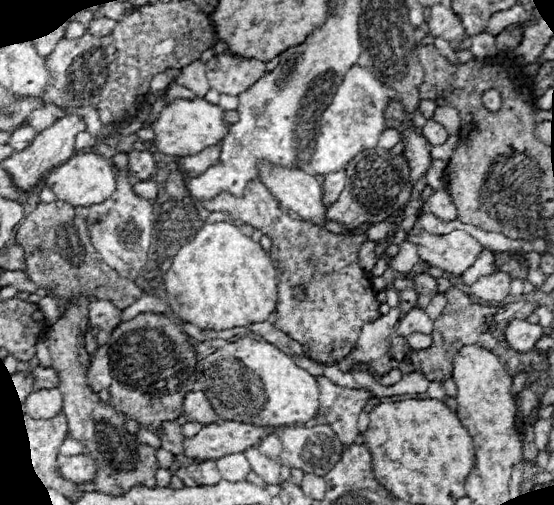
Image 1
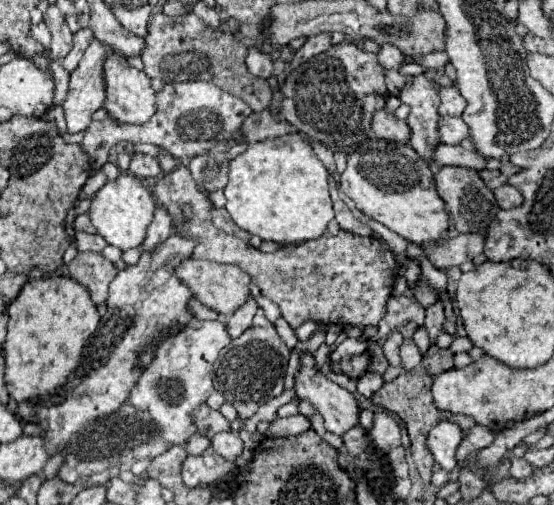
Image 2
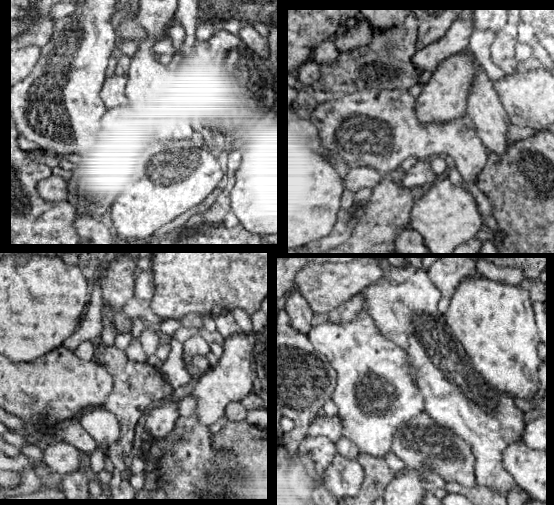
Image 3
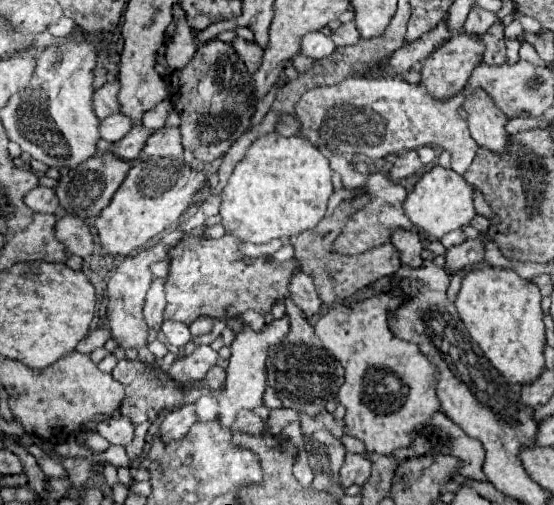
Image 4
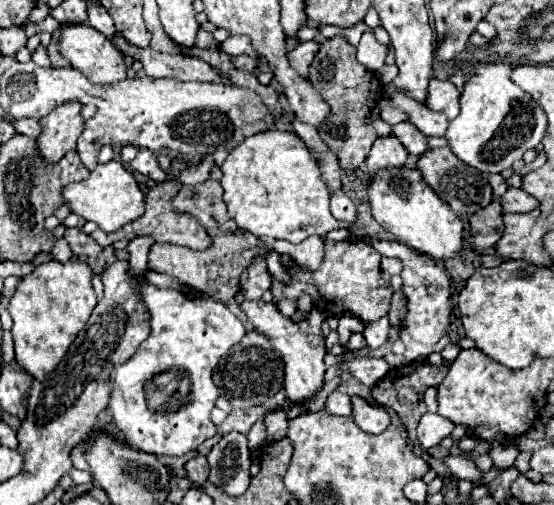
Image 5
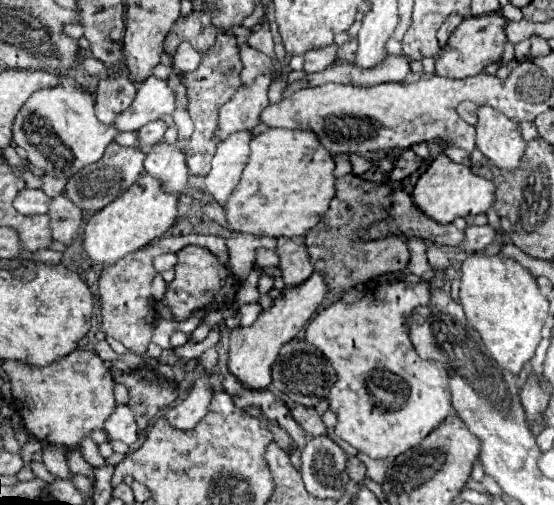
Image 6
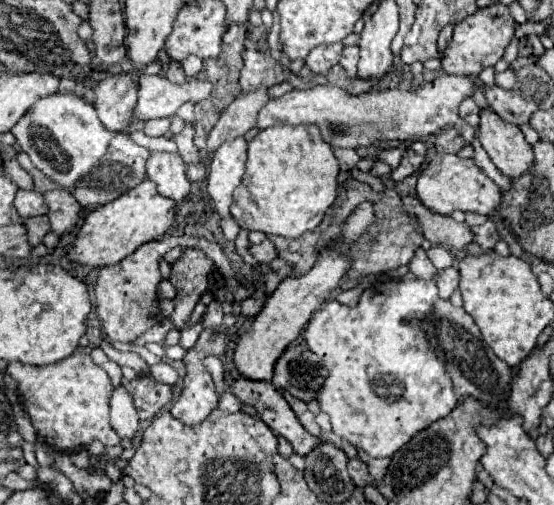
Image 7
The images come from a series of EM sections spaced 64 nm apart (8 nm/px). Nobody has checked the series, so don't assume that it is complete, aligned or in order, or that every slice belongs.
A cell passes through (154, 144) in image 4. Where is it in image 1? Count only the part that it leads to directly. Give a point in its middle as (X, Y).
(197, 407)

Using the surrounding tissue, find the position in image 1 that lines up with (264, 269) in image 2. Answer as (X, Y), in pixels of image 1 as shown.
(288, 235)

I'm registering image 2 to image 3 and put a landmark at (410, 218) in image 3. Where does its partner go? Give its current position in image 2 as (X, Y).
(154, 209)

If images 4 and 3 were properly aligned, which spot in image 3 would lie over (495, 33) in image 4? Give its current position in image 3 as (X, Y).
(506, 42)

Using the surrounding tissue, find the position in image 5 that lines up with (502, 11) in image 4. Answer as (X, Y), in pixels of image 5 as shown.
(51, 11)

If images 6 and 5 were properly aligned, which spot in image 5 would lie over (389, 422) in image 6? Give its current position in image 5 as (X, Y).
(164, 422)

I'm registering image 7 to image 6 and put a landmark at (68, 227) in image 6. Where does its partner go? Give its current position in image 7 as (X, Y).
(68, 227)

